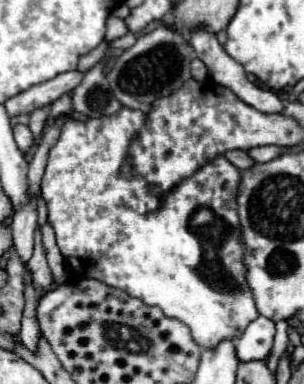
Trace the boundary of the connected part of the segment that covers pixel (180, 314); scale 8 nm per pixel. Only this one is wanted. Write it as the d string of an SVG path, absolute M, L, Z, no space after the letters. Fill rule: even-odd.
M121 107L111 117L105 115L87 121L77 121L73 117L63 119L61 135L49 151L41 183L41 197L47 203L49 213L47 223L55 229L61 255L65 255L69 269L73 271L75 265L77 279L85 279L91 275L93 279L117 287L131 297L139 297L145 305L159 307L167 317L183 321L191 329L193 339L201 347L209 349L223 339L239 337L245 327L259 315L241 263L241 227L235 211L239 169L219 155L205 163L197 173L165 191L161 195L161 205L155 211L139 213L137 197L127 189L113 187L109 177L117 177L121 163L129 159L129 143L133 143L141 133L141 129L145 127L145 119L147 115L143 111L129 107ZM203 207L213 213L213 219L205 227L193 227L191 221Z

